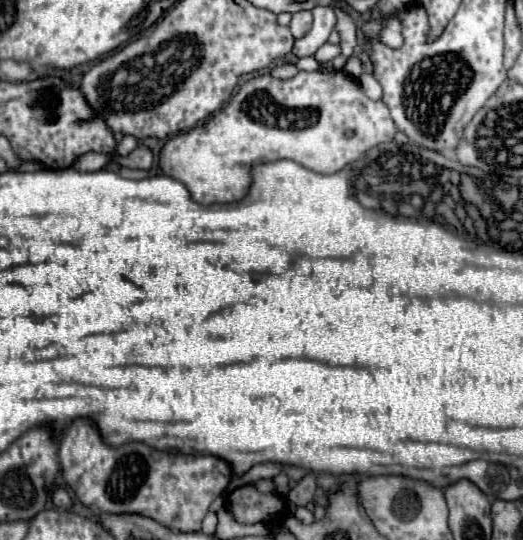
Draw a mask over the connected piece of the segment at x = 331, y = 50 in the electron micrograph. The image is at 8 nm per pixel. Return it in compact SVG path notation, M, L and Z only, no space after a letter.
M326 42L326 44L314 54L314 58L316 58L320 64L326 64L326 62L334 60L338 54L340 54L340 46L338 46L338 44L328 44L328 42Z

